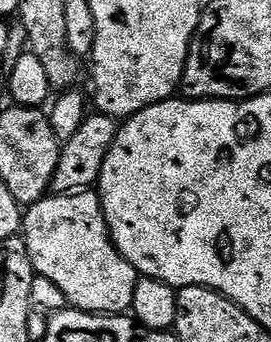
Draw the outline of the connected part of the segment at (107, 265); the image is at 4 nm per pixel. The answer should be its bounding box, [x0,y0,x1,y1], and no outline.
[23,190,139,315]

